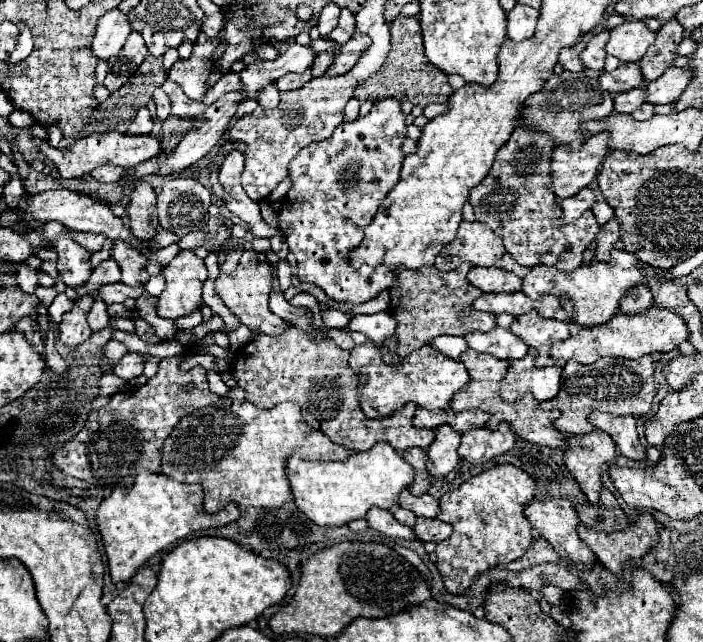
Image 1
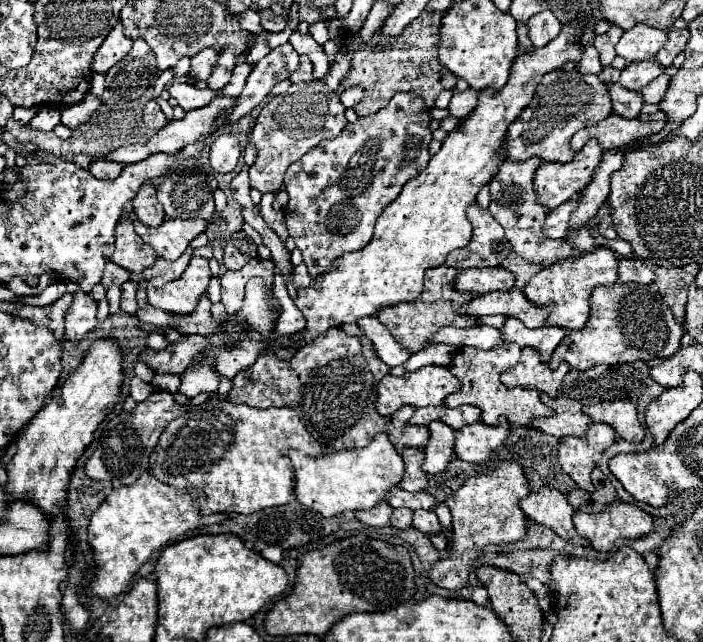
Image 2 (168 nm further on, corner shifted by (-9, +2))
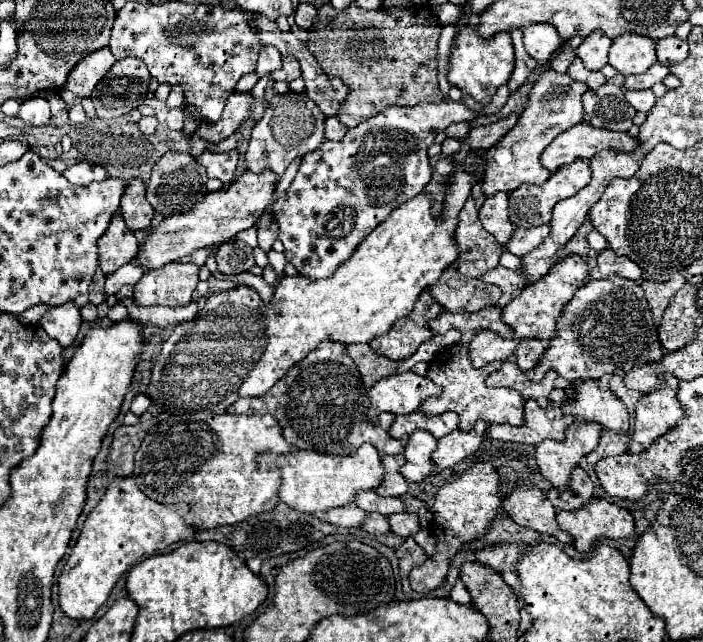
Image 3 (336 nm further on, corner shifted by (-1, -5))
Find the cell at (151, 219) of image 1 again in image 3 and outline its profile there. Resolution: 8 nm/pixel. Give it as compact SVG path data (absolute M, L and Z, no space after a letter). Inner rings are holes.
M139 178L127 182L123 198L121 198L121 212L129 230L143 230L151 226L155 210L145 198L145 184Z

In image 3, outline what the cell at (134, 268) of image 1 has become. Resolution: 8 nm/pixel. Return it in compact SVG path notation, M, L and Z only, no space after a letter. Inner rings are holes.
M113 216L105 236L99 240L99 266L103 274L113 274L117 268L133 260L139 252L139 242L125 226L121 216Z

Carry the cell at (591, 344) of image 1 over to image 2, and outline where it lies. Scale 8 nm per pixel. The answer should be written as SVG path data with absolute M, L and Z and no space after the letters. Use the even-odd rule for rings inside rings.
M623 283L611 287L597 287L591 293L591 313L589 321L579 331L569 331L569 335L557 345L553 357L549 359L549 367L557 369L561 361L567 361L571 367L579 371L587 371L595 365L617 365L617 363L633 363L633 361L653 361L671 357L681 345L683 329L675 321L673 313L665 305L659 293L655 293L653 285L637 285Z

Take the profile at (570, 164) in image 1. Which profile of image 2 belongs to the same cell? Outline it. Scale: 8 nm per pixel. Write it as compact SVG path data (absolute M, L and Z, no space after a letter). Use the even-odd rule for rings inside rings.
M591 139L569 163L541 163L533 175L537 201L541 201L547 209L555 209L573 199L583 187L589 185L601 157L601 145Z

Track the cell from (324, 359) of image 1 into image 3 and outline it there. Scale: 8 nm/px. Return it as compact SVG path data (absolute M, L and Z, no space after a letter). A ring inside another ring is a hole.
M321 342L295 364L269 392L267 396L241 398L233 402L229 414L271 414L283 428L283 436L301 450L313 450L319 454L353 454L363 442L371 442L379 454L403 454L409 436L399 440L389 436L389 426L395 416L383 418L383 424L367 420L367 394L361 382L361 374L355 362L347 354L347 346L341 342Z

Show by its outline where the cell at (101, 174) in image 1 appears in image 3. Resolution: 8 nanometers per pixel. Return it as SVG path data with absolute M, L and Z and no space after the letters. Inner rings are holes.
M77 162L75 166L67 168L67 170L63 172L63 176L65 176L69 182L77 184L77 186L87 186L87 184L91 184L91 182L101 182L101 180L105 180L105 178L107 178L107 172L105 172L105 168L101 168L99 164Z

